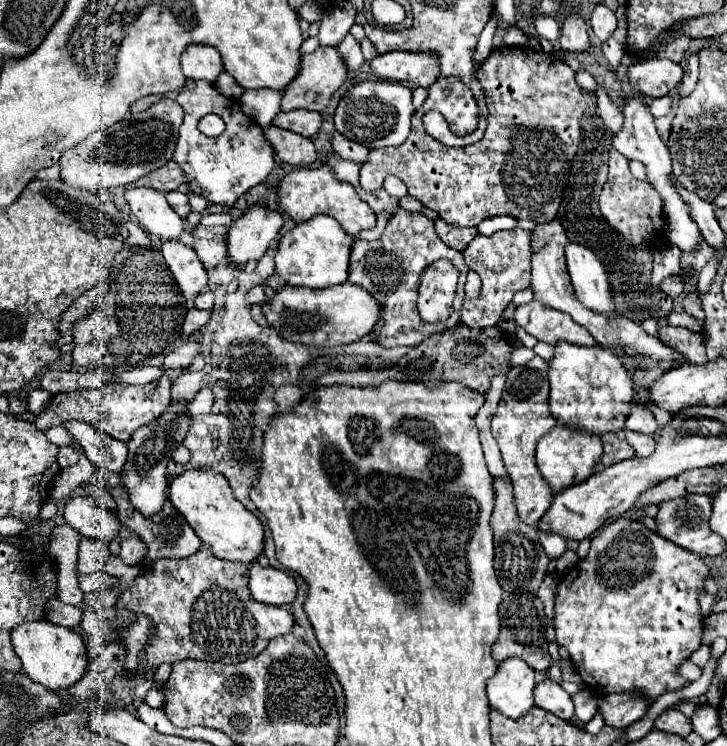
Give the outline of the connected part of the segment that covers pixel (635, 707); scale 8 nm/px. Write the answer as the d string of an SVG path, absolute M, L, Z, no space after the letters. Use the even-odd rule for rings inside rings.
M610 694L598 700L598 710L606 726L628 728L646 714L648 702L644 702L640 694Z

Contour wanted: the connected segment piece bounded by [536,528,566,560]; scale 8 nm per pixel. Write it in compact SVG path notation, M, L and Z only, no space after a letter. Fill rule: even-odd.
M536 528L536 531L538 539L542 542L542 546L544 546L544 550L546 550L550 560L558 560L566 552L566 542L560 536L556 536L556 534L542 534L542 531L538 528Z

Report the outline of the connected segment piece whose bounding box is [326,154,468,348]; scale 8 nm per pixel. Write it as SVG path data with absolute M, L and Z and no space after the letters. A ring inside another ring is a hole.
M332 154L326 162L328 166L334 168L336 176L340 180L350 182L358 196L368 202L372 208L376 208L376 212L382 210L394 210L394 216L390 218L384 234L378 240L356 240L352 246L352 256L350 256L350 276L348 282L354 282L358 286L364 286L368 292L372 292L374 298L378 298L378 302L382 304L382 320L376 324L374 328L374 340L380 342L384 348L396 348L396 346L418 346L426 336L440 332L440 330L448 330L460 324L460 306L464 300L464 284L466 284L466 274L468 274L468 266L464 266L464 258L460 252L448 248L440 236L434 230L434 222L428 220L424 214L420 212L408 212L402 210L398 206L398 198L390 196L384 190L378 192L364 192L360 182L358 182L358 170L360 164L352 162L352 160L344 160L338 154ZM436 260L450 260L452 266L458 268L458 286L452 304L452 314L448 320L444 322L434 322L434 324L426 324L416 308L416 298L418 298L418 286L420 286L420 278L424 274L424 270L436 262Z

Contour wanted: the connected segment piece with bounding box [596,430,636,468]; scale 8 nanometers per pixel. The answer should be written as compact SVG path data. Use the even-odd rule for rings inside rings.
M618 430L616 434L602 434L602 442L604 442L604 454L602 454L600 462L596 464L598 468L606 468L606 466L612 466L614 462L636 456L632 446L626 442L624 430Z

